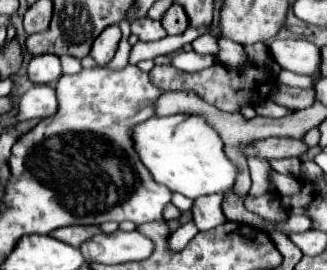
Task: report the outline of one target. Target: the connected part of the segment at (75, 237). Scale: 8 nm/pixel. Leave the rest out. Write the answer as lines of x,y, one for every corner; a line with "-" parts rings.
69,225
69,227
61,227
61,229
55,229
51,231
49,235
67,243
67,245
73,245
73,247
79,247
85,239
93,237
95,233
101,233
99,227
81,227
81,225

